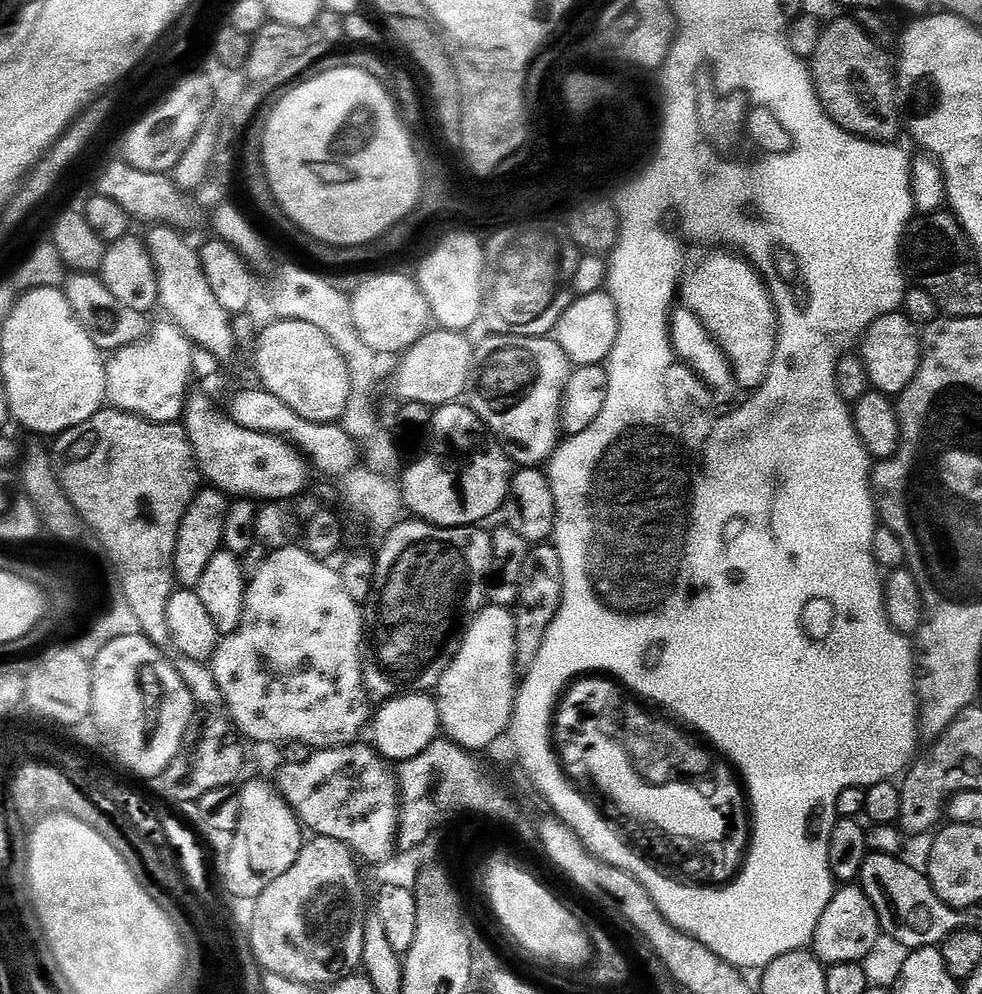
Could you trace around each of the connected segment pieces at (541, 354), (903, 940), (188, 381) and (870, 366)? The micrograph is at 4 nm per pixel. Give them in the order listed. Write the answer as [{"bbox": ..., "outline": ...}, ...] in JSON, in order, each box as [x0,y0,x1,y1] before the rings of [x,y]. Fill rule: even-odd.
[{"bbox":[466,334,574,466],"outline":[[[488,334],[472,349],[472,369],[468,375],[466,403],[484,423],[489,433],[502,445],[516,466],[540,466],[551,460],[558,447],[560,398],[574,366],[566,358],[566,350],[548,336],[498,336]]]},{"bbox":[858,852,965,950],"outline":[[[877,852],[869,854],[862,862],[858,886],[870,898],[878,914],[880,931],[904,950],[935,948],[944,943],[949,936],[955,936],[965,927],[964,920],[957,909],[951,908],[938,898],[927,875],[920,872],[904,858],[886,856]]]},{"bbox":[106,322,194,424],"outline":[[[171,322],[153,323],[143,336],[106,360],[106,401],[111,407],[140,416],[155,424],[174,424],[183,417],[194,375],[191,340]]]},{"bbox":[858,311,921,397],"outline":[[[903,311],[891,312],[878,318],[878,322],[864,331],[864,338],[858,345],[858,355],[866,366],[869,385],[886,397],[899,397],[906,386],[914,382],[914,374],[918,374],[921,347],[921,329],[912,324]]]}]

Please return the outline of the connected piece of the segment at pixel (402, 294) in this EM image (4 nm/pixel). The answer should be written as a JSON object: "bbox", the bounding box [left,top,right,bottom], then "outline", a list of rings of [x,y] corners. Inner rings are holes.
{"bbox":[351,272,433,358],"outline":[[[380,272],[369,280],[361,279],[351,297],[354,327],[358,329],[362,342],[366,342],[366,346],[381,358],[396,358],[407,352],[430,331],[433,323],[432,311],[419,283],[400,272]]]}

